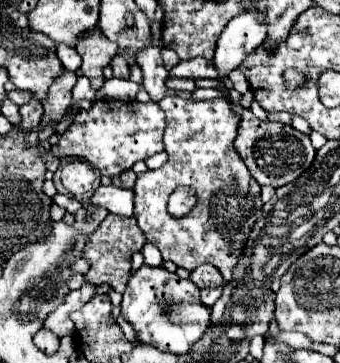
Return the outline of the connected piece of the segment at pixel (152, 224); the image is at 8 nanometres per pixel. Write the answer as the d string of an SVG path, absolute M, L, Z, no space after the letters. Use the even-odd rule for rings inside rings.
M165 95L157 105L167 117L163 143L169 159L163 167L137 175L133 187L137 225L147 241L161 251L165 261L173 261L187 271L211 263L221 271L225 281L231 281L233 269L243 257L249 233L261 219L263 207L261 185L249 177L249 169L245 169L245 163L233 149L239 117L223 97L196 101ZM181 185L189 185L197 191L197 205L185 217L169 217L169 195Z

